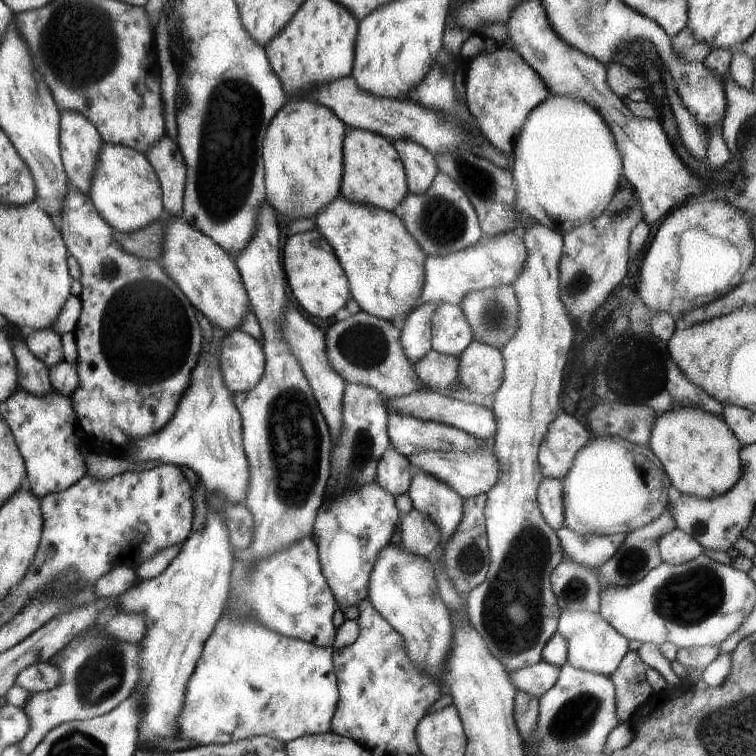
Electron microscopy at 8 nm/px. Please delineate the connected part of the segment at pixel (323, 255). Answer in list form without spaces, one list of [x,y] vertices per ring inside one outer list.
[[[318,228],[288,236],[283,250],[282,264],[284,264],[286,280],[288,280],[288,286],[292,288],[292,296],[296,298],[302,310],[314,318],[328,320],[340,308],[347,305],[351,292],[346,272],[334,252],[334,248],[318,232]]]

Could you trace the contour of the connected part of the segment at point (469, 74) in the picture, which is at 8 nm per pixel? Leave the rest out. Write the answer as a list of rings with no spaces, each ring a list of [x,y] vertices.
[[[499,46],[498,50],[480,54],[463,66],[466,68],[466,102],[470,114],[488,142],[505,154],[506,160],[512,164],[514,147],[524,121],[551,93],[538,72],[515,50]]]

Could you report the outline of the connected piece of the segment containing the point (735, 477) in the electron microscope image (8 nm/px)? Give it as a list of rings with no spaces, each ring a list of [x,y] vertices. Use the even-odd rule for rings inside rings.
[[[674,406],[656,418],[648,445],[681,494],[703,499],[716,498],[726,494],[740,480],[742,446],[722,415],[710,414],[696,406]]]

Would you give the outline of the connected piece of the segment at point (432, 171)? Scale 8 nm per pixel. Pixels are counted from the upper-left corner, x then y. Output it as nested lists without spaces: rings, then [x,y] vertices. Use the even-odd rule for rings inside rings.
[[[397,140],[393,145],[405,168],[408,191],[412,194],[426,192],[439,172],[435,156],[416,142]]]

